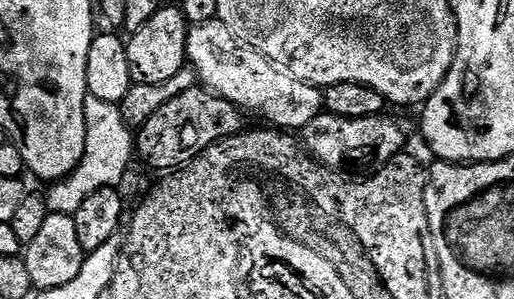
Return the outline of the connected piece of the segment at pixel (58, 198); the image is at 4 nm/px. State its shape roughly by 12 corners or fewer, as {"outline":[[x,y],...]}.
{"outline":[[85,97],[85,152],[47,191],[54,215],[76,215],[120,188],[135,135],[116,103]]}

